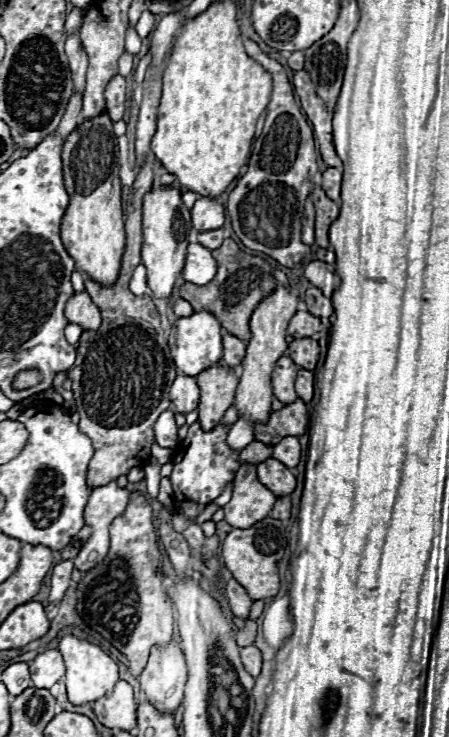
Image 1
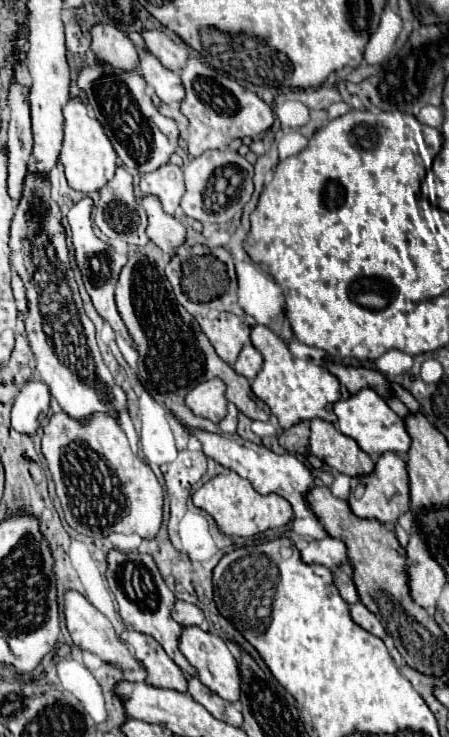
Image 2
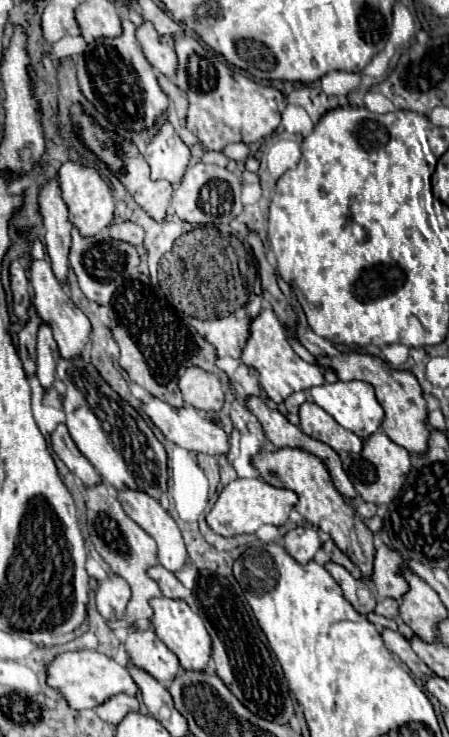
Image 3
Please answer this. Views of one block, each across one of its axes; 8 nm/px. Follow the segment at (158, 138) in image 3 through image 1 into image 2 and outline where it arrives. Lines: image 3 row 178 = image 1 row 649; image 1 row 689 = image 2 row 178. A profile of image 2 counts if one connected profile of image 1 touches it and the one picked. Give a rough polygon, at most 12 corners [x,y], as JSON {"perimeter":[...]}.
{"perimeter":[[164,164],[140,180],[168,214],[180,212],[184,172]]}

